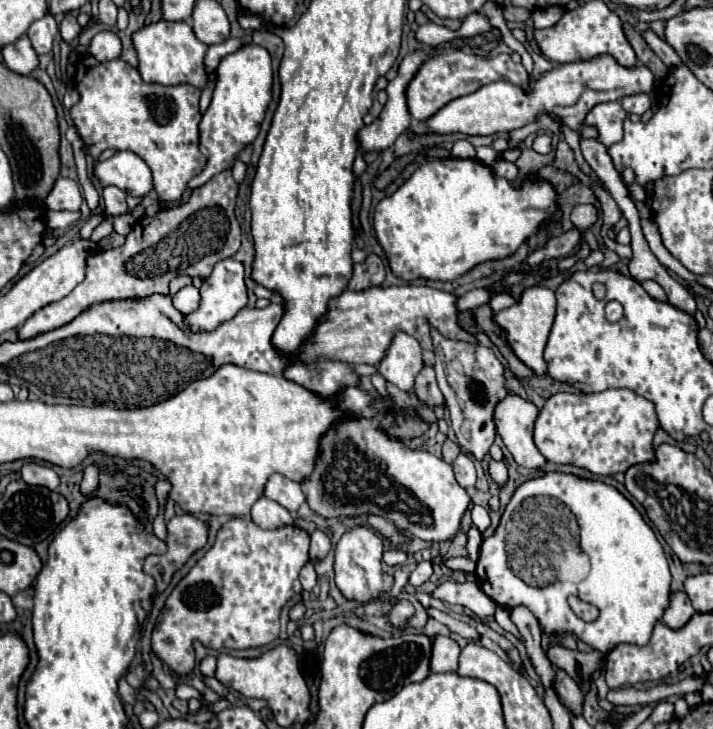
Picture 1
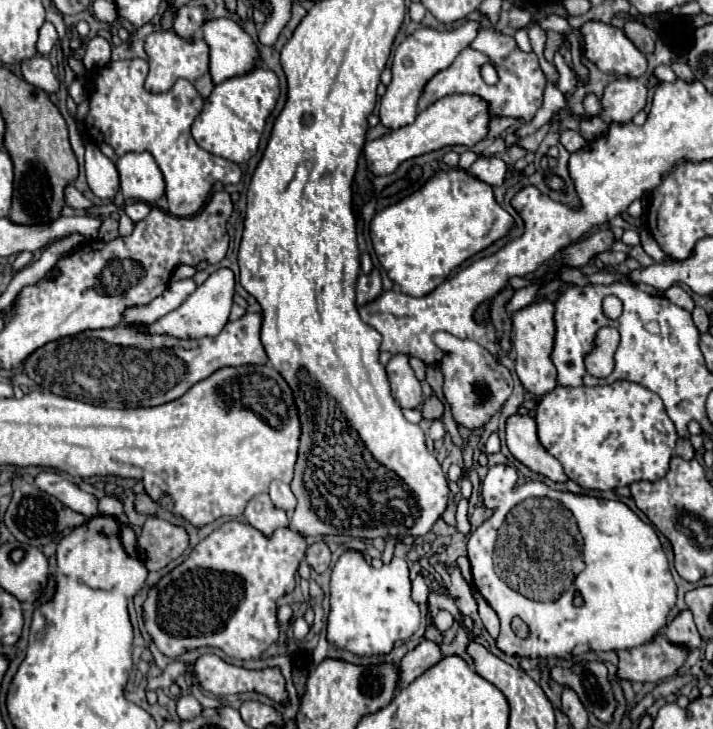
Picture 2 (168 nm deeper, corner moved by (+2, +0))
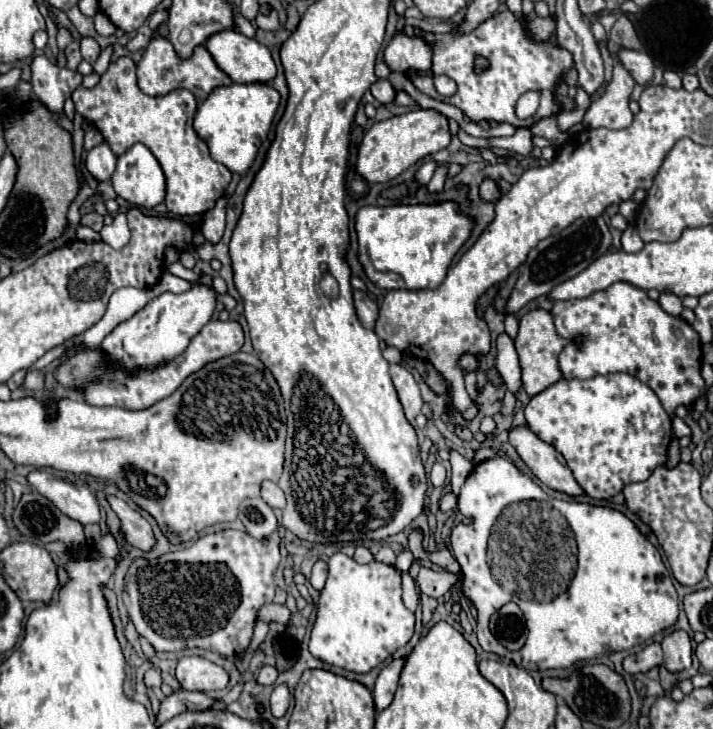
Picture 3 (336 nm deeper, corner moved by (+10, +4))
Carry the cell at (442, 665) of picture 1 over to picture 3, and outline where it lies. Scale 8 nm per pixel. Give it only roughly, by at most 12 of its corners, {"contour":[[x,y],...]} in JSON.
{"contour":[[405,657],[393,659],[373,687],[377,711],[393,701]]}

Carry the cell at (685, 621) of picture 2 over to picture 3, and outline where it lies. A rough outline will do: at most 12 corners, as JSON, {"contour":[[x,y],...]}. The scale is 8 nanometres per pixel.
{"contour":[[677,629],[663,639],[665,667],[691,667],[691,639]]}

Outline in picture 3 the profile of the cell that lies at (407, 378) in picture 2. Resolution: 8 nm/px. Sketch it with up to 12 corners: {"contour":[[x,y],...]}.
{"contour":[[391,365],[405,417],[413,423],[423,405],[419,385],[403,365]]}

